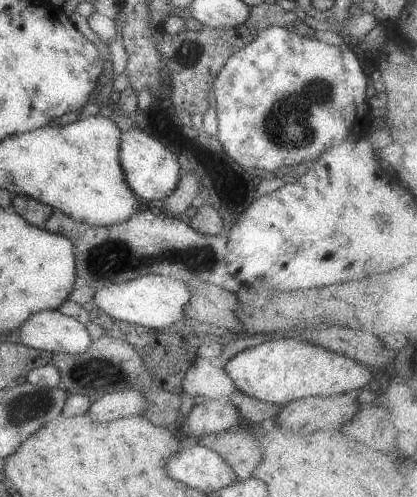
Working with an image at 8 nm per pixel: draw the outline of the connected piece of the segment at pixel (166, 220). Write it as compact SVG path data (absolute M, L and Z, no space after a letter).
M54 210L43 228L72 243L76 279L95 290L145 274L170 277L183 283L209 282L233 293L238 292L243 285L226 270L226 238L199 234L176 216L159 217L153 216L151 212L137 210L125 222L110 226L89 226Z

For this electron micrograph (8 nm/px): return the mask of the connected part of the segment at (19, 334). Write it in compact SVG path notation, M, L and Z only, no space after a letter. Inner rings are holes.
M57 309L39 310L31 314L13 332L13 338L25 347L51 354L81 354L87 350L91 342L85 325L60 314Z

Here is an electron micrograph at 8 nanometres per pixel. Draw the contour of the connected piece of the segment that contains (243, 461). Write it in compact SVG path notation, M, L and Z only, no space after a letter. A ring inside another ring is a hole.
M240 425L232 430L199 436L195 442L219 454L239 481L251 477L253 469L262 459L259 442Z

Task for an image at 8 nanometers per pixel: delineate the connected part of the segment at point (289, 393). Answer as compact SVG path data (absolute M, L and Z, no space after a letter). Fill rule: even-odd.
M293 338L274 339L238 352L221 367L236 391L281 408L295 400L356 392L371 380L370 368L351 358Z

